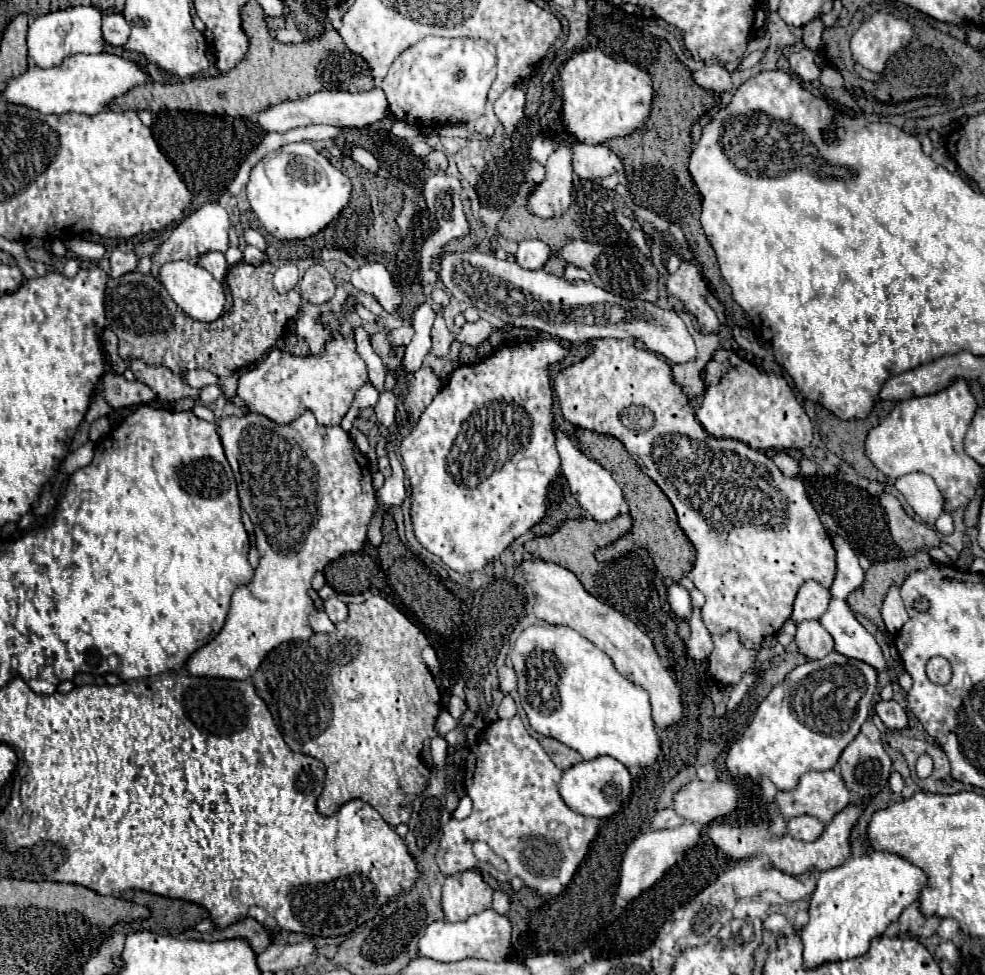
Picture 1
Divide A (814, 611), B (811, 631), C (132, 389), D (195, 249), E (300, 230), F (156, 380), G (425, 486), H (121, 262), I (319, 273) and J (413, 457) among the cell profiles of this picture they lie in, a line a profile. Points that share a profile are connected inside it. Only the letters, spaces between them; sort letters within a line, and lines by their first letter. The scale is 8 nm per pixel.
A
B
C
D
E
F
G J
H
I

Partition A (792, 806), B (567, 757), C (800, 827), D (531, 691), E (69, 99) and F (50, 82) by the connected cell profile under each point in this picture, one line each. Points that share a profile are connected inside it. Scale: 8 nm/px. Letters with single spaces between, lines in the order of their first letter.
A
B
C
D
E F

